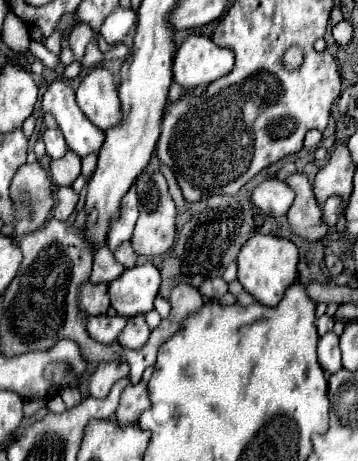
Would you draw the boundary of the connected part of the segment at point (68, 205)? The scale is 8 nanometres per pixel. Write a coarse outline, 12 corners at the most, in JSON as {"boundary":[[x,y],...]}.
{"boundary":[[56,188],[52,218],[68,220],[78,204],[78,192]]}

